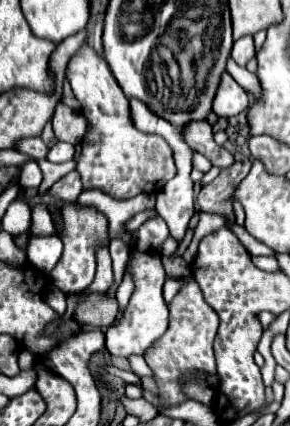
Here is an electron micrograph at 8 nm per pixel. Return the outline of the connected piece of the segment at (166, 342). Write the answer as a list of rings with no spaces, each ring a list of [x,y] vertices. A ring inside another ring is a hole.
[[[195,281],[187,283],[179,293],[177,297],[173,297],[173,300],[168,305],[169,308],[169,326],[165,335],[155,341],[155,345],[147,351],[145,355],[145,361],[147,365],[153,369],[155,373],[155,379],[157,379],[157,385],[161,389],[161,399],[163,403],[167,405],[173,405],[173,403],[183,403],[187,401],[185,395],[181,393],[181,381],[179,375],[189,371],[189,369],[201,369],[205,373],[215,373],[215,357],[213,357],[213,339],[215,339],[215,333],[217,333],[217,315],[213,309],[209,309],[209,305],[205,303],[203,295],[201,295],[201,289]]]

